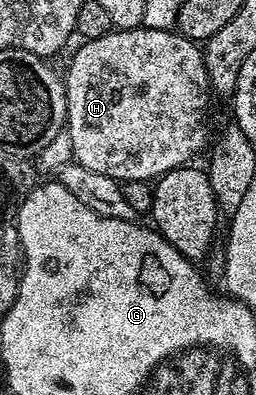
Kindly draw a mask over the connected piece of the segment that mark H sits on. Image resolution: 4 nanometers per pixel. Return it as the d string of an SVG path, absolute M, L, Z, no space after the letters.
M140 26L132 30L112 29L107 32L82 44L64 71L66 134L72 141L75 162L86 169L122 183L128 180L152 181L164 172L189 164L193 160L191 158L207 146L205 107L212 84L205 54L193 40L173 30Z

